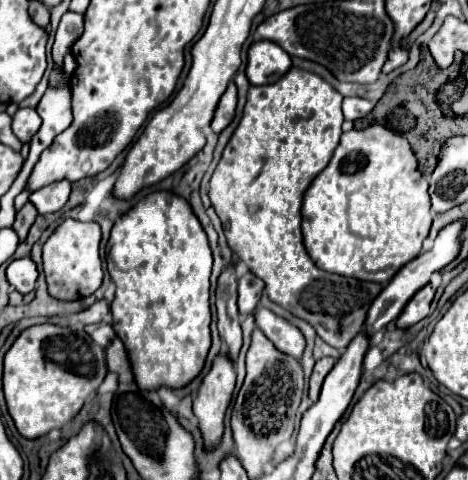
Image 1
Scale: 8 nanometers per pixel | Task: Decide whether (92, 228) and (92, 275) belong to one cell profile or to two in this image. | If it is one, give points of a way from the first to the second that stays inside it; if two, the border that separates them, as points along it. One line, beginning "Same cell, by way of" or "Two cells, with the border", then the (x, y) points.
Same cell, by way of (85, 252)

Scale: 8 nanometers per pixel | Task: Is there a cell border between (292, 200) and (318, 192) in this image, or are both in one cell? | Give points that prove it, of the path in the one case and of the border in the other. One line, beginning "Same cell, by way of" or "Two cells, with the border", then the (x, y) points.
Two cells, with the border (343, 133), (330, 163), (314, 178), (310, 187), (306, 190), (301, 211), (304, 246), (314, 264), (318, 268), (329, 272)

